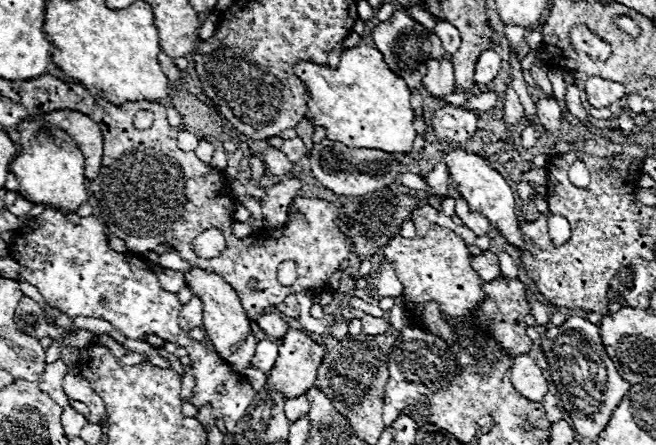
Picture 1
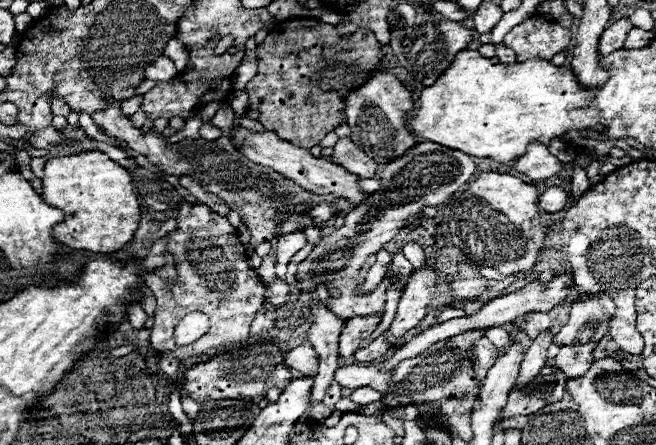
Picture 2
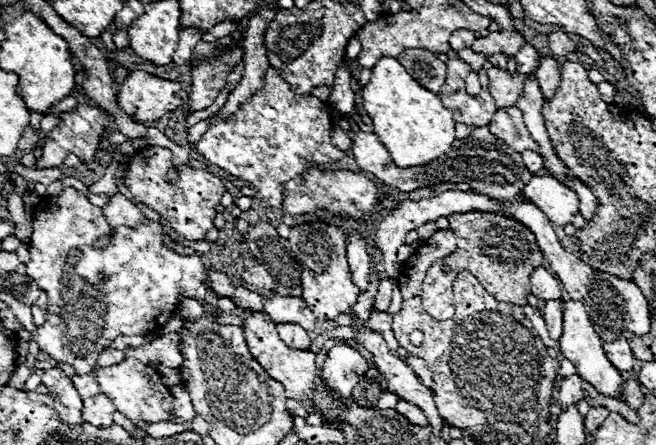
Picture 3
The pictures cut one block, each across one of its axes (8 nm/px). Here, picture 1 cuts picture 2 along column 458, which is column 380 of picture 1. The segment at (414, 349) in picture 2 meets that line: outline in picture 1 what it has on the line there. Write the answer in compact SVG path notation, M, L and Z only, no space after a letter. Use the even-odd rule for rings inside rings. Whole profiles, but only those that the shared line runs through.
M364 314L360 320L362 320L364 334L378 336L378 334L386 334L386 330L388 330L388 322L384 318L374 318L370 314Z

